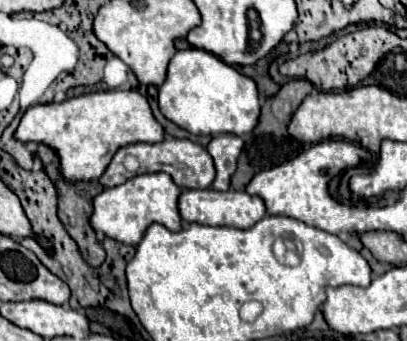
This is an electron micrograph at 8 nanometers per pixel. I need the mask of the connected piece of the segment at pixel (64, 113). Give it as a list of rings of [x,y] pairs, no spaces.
[[[106,90],[28,108],[20,120],[16,138],[54,148],[60,156],[62,176],[76,182],[98,180],[108,168],[112,156],[122,146],[138,142],[162,142],[164,128],[154,118],[150,102],[144,94],[136,90]]]

